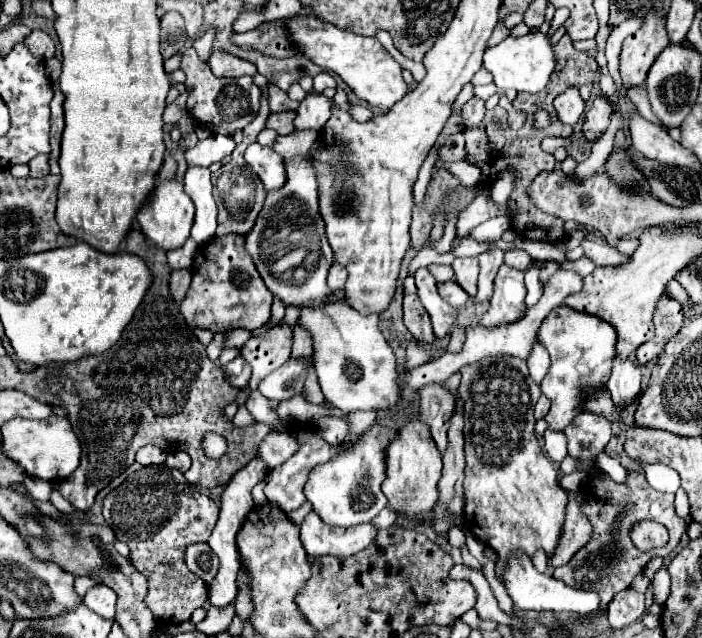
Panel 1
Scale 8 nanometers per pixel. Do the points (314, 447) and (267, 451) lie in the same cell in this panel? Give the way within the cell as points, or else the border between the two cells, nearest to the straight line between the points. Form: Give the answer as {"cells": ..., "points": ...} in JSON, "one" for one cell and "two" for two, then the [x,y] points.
{"cells":"two","points":[[270,469],[274,469],[276,466],[282,465],[300,449],[300,441],[295,437]]}

